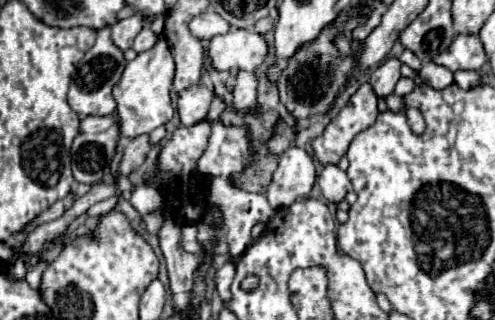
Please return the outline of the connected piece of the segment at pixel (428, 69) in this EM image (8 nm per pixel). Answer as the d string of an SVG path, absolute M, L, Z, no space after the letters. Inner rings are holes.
M432 61L424 63L418 73L420 73L422 81L428 83L428 85L432 85L434 89L444 89L444 87L448 87L448 85L454 83L452 71L448 71L446 67L440 67L440 65L432 63Z

